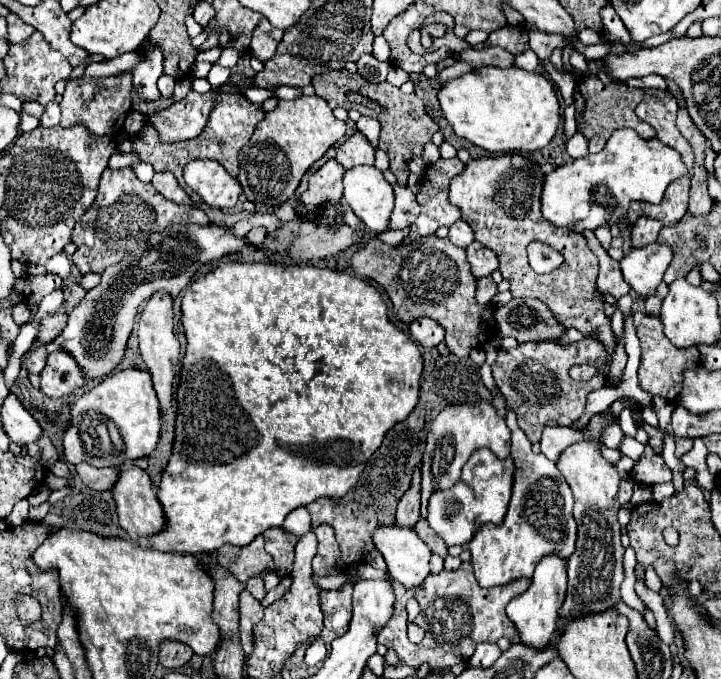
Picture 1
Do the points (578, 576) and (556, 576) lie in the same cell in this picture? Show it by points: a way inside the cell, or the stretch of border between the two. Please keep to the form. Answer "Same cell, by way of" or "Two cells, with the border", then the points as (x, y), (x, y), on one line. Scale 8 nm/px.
Two cells, with the border (552, 641), (554, 633), (558, 628), (559, 610), (562, 608), (566, 598), (568, 586), (566, 561)

